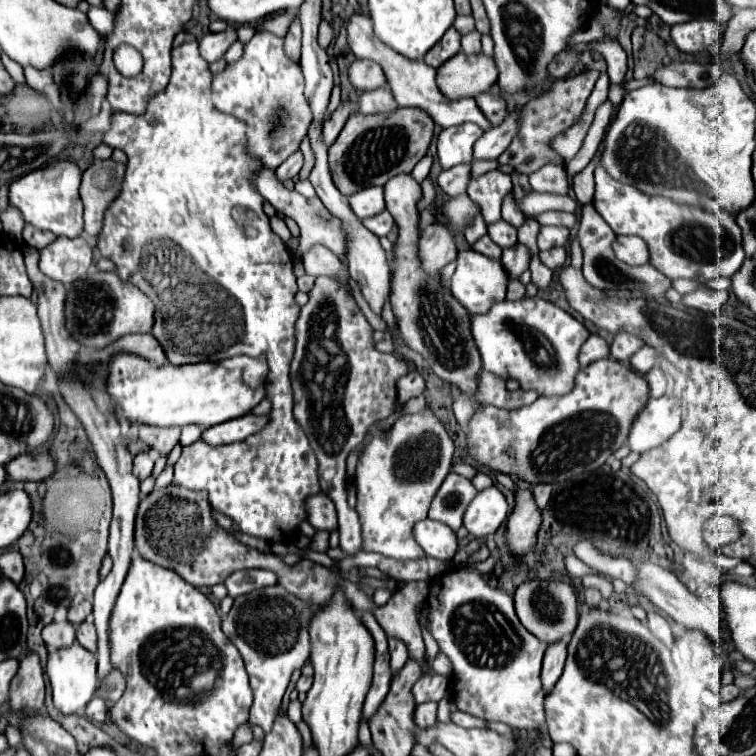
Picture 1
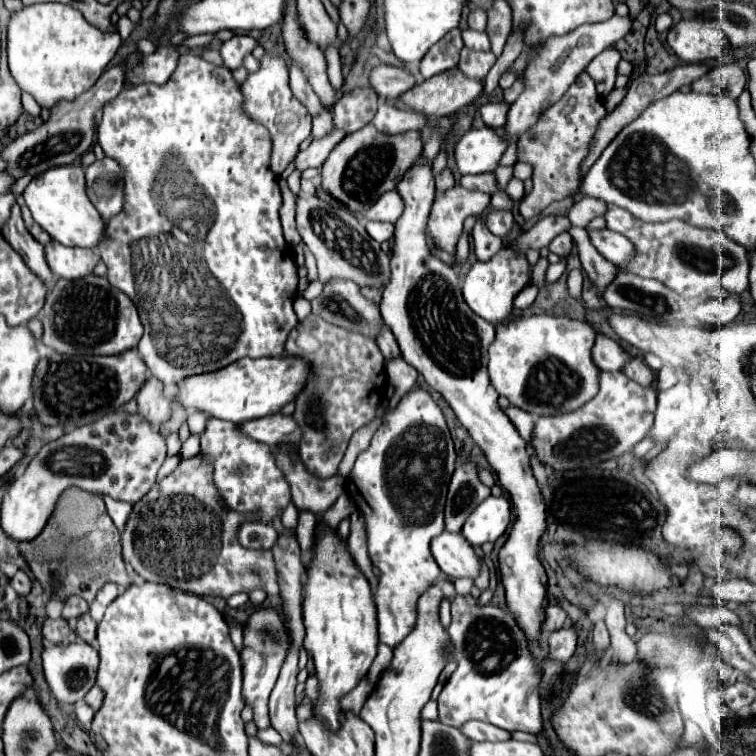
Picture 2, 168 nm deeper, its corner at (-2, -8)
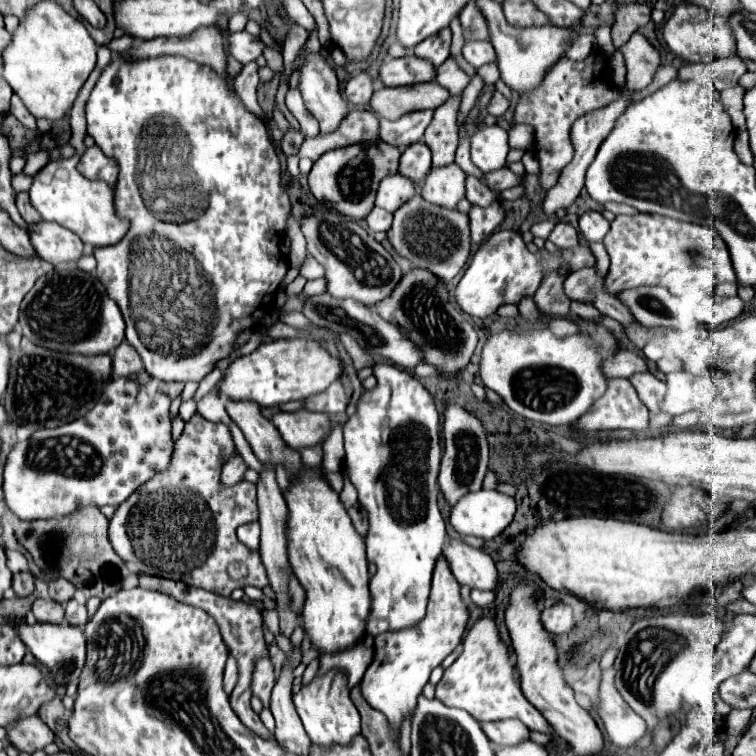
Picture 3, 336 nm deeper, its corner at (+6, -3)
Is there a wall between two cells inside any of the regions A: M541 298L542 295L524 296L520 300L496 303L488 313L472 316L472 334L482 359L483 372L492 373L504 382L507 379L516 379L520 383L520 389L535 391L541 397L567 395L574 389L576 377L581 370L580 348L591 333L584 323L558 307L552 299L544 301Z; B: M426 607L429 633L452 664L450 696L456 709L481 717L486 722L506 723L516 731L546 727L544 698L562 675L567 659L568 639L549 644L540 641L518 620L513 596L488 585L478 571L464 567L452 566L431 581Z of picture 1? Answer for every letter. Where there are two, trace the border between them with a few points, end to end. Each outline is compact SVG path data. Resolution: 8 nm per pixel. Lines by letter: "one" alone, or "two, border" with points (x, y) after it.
A: one
B: two, border (547, 644), (543, 652), (540, 668), (540, 681), (545, 693)

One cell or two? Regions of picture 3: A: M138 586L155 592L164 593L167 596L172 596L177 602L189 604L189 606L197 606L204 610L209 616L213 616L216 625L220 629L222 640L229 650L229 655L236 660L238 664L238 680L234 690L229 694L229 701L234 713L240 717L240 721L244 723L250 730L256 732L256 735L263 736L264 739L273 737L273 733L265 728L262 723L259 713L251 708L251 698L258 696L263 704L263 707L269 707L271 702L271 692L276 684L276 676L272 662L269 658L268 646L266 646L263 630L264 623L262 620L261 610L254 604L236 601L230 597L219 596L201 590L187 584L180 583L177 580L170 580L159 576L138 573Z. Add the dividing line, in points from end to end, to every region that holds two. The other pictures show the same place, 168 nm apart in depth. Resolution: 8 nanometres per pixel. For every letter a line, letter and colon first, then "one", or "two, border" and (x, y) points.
A: two, border (268, 657), (260, 658), (252, 668), (250, 689), (253, 695)

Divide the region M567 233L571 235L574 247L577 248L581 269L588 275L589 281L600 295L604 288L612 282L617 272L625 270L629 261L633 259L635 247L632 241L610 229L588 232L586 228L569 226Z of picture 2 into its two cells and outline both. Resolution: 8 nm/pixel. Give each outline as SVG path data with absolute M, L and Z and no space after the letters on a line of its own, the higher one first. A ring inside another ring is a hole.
M569 226L567 233L571 235L574 247L577 248L583 271L588 275L589 281L595 286L598 294L612 282L619 271L616 265L607 261L601 253L595 249L586 228Z
M602 229L589 232L592 246L598 250L606 258L616 265L618 270L625 270L629 261L632 261L635 247L632 241L624 237L624 235L610 231L610 229Z

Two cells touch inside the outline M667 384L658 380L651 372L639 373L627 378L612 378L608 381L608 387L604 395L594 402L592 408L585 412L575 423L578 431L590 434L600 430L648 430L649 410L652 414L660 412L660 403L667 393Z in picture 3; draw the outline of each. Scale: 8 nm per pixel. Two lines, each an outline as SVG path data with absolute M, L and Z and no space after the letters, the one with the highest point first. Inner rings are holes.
M651 372L639 373L632 376L630 382L634 385L636 392L652 414L660 412L660 403L667 393L667 384L658 380Z
M612 378L604 395L575 423L578 431L648 430L649 410L627 378Z

